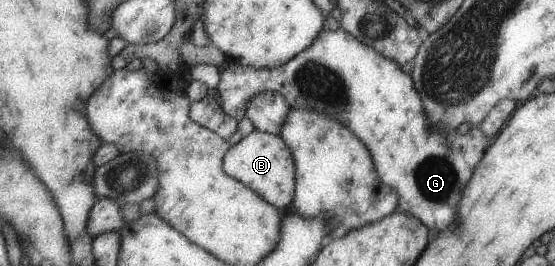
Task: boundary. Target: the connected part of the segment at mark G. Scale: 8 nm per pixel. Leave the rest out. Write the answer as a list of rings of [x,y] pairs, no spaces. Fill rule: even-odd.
[[[339,26],[335,31],[321,28],[313,43],[301,53],[291,57],[281,67],[251,68],[230,62],[220,71],[220,79],[214,95],[220,103],[221,110],[237,122],[245,115],[245,104],[263,91],[279,93],[291,109],[309,109],[337,121],[349,129],[369,151],[377,176],[383,185],[391,187],[397,193],[396,208],[411,215],[427,230],[441,231],[455,223],[455,205],[461,199],[465,185],[469,183],[479,159],[489,147],[487,135],[479,125],[466,125],[455,131],[443,133],[431,128],[431,123],[421,109],[421,101],[415,95],[413,81],[401,71],[400,66],[391,59],[386,59],[363,43],[359,43]]]

